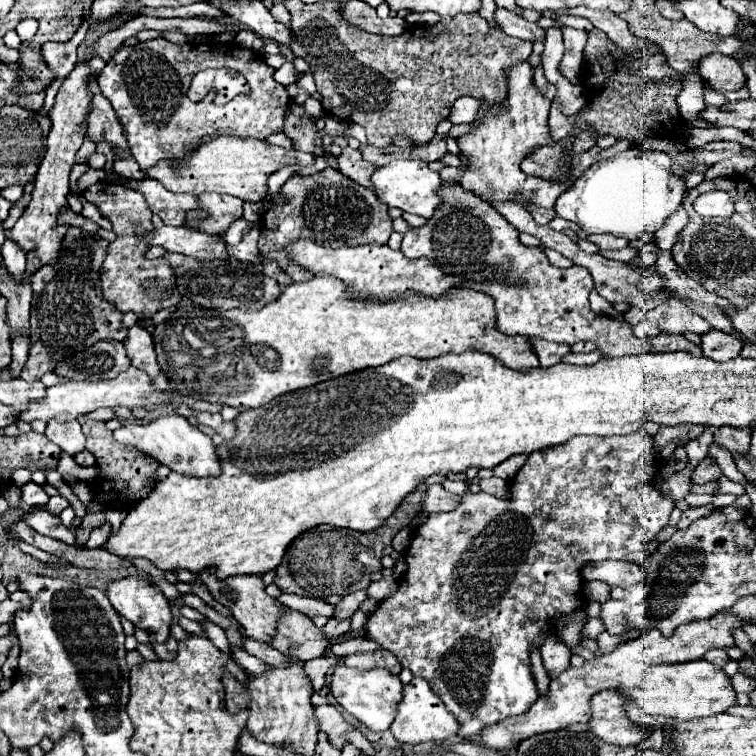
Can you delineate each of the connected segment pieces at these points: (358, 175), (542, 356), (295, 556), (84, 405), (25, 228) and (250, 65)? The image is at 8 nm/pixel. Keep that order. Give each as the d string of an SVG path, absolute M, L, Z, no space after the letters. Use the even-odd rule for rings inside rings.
M346 147L340 155L338 155L338 167L340 171L350 177L352 181L364 185L364 187L370 187L372 189L372 183L368 183L372 171L376 169L372 163L364 161L360 151L358 149L352 149L352 147Z
M530 339L532 351L536 353L536 357L540 359L541 367L552 367L556 363L560 363L562 355L570 353L568 345L558 345L558 343L548 343L542 339Z
M420 489L412 491L398 507L396 511L384 521L382 527L378 527L372 533L356 533L352 529L336 529L336 527L314 527L300 537L296 537L282 563L276 567L276 579L274 583L284 593L296 593L300 597L312 597L322 599L330 603L338 603L342 597L346 597L352 591L366 589L370 585L370 573L382 571L380 557L386 545L390 545L392 537L408 525L408 511L416 507L420 501Z
M130 365L124 373L120 373L116 379L110 379L110 381L66 381L66 383L48 387L46 397L38 399L38 401L30 401L28 409L22 411L16 419L18 421L28 421L28 423L32 423L36 419L42 419L42 421L56 419L60 423L66 423L70 419L76 419L76 417L80 417L84 413L90 413L94 409L100 409L100 407L110 407L112 409L116 405L124 405L128 409L134 409L134 407L152 409L160 403L170 401L170 397L172 397L172 391L152 389L150 387L150 377L144 375L140 369Z
M84 61L84 63L78 63L74 67L74 71L64 79L64 83L62 83L62 87L56 95L56 103L48 113L50 119L52 119L52 129L48 133L46 155L44 155L44 159L40 163L40 169L36 173L32 201L26 207L24 215L16 221L16 225L12 229L6 229L6 237L20 243L20 247L24 251L36 251L42 265L52 263L52 259L56 259L56 255L60 251L60 241L64 237L64 231L68 229L66 225L76 225L76 227L80 227L80 229L84 229L92 235L98 235L96 233L98 231L96 223L92 223L90 219L86 219L82 215L76 215L70 209L64 209L64 207L68 207L66 195L70 193L68 175L70 175L70 169L74 165L74 155L80 149L82 137L86 133L86 113L88 113L88 103L90 103L88 85L86 85L88 75L94 75L94 71L90 71L86 61ZM58 215L60 215L60 223L66 223L66 225L58 225Z
M158 37L134 47L120 47L98 75L98 85L124 127L134 159L140 163L140 169L146 171L160 159L180 157L204 139L218 135L266 139L270 133L280 133L290 97L284 85L274 81L272 73L274 69L264 63L260 53L236 43L198 43L196 47L194 43L174 45ZM190 53L198 55L198 63L190 59ZM208 67L226 67L244 75L250 85L250 95L240 95L226 105L212 107L208 107L208 103L200 107L200 103L190 101L186 91L194 73Z

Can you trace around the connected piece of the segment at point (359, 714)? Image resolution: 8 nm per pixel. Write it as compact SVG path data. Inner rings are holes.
M336 665L332 673L332 683L330 683L330 691L334 699L370 731L386 731L392 725L392 719L396 713L394 707L400 701L400 687L402 683L398 675L392 675L388 669L382 669L382 667L360 671L346 665Z

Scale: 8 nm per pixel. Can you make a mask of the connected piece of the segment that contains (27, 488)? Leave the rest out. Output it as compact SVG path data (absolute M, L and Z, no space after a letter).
M30 481L30 483L24 483L24 485L20 487L20 499L22 499L22 503L26 503L26 505L36 505L36 503L46 505L50 497L44 493L44 489L42 489L40 485L36 485L34 481Z

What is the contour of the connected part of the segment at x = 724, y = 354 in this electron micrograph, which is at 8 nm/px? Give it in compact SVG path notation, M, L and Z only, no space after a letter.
M712 329L702 335L702 353L714 361L728 361L738 357L744 341L732 333Z

